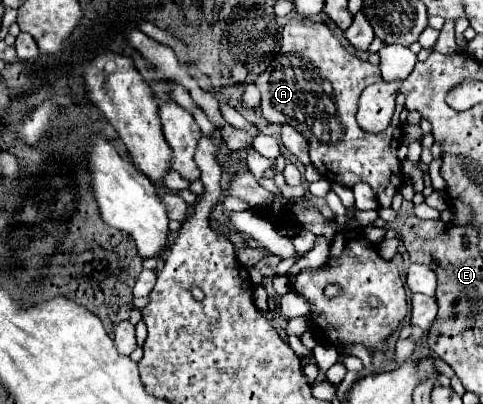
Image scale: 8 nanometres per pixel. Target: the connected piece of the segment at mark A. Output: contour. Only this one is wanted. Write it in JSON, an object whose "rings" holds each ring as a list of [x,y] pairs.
{"rings":[[[291,18],[283,28],[281,52],[271,60],[267,70],[259,74],[255,86],[261,92],[261,114],[269,122],[289,124],[309,142],[311,164],[329,182],[353,186],[367,182],[381,208],[391,206],[391,198],[403,186],[401,162],[397,148],[403,142],[399,114],[403,98],[397,98],[397,108],[389,128],[381,134],[367,134],[355,122],[357,100],[365,86],[381,82],[381,68],[351,54],[333,32],[307,18]]]}

